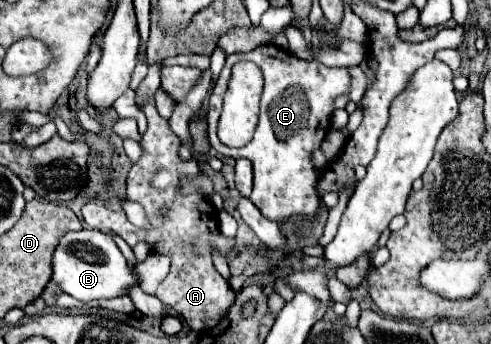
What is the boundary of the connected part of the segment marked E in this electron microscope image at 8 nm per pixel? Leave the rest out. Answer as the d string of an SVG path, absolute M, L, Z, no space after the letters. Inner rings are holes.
M266 44L258 46L246 54L232 54L220 72L220 78L210 96L208 108L208 140L218 154L232 158L248 158L254 166L254 190L250 200L262 212L264 218L274 222L284 222L294 216L304 216L314 220L320 212L320 198L316 192L316 170L312 154L320 148L328 128L330 114L334 112L334 98L350 92L350 72L348 68L328 68L318 60L306 62L290 56L286 50ZM252 60L264 74L264 92L260 100L260 122L250 144L242 148L228 148L216 136L216 124L222 110L224 96L224 70L230 70L236 62Z

